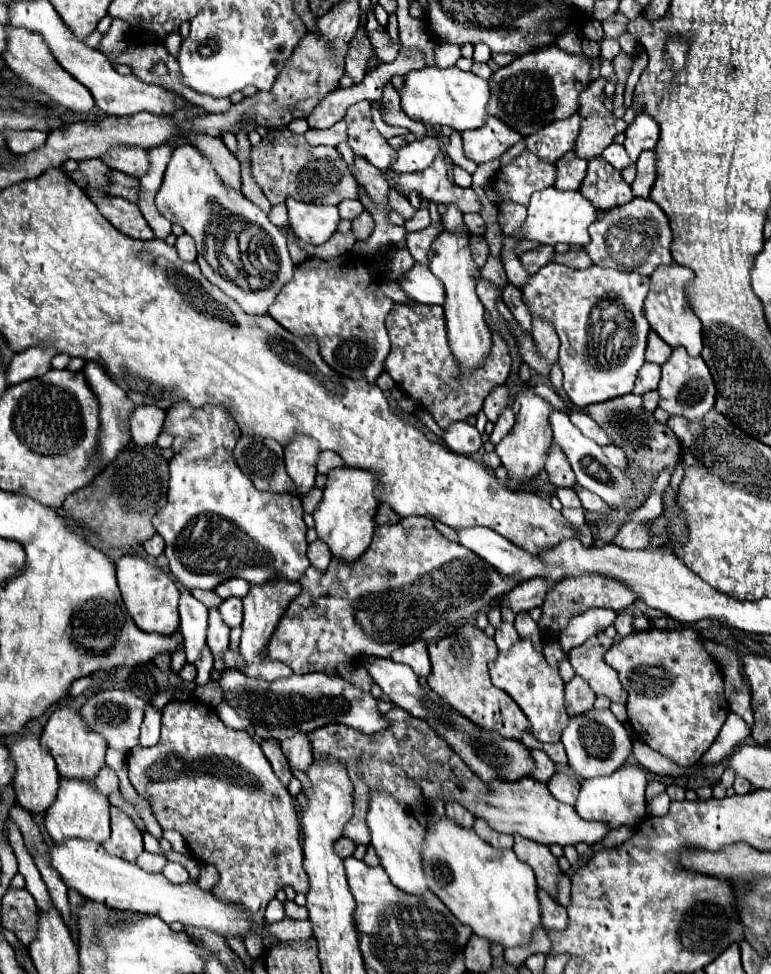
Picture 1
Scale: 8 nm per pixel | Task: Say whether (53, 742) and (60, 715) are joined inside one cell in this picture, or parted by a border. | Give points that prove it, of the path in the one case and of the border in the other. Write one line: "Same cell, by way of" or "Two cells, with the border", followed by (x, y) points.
Same cell, by way of (53, 727)

